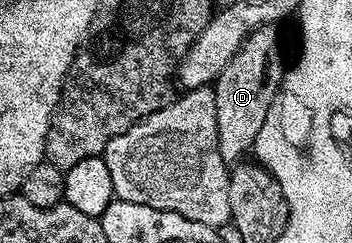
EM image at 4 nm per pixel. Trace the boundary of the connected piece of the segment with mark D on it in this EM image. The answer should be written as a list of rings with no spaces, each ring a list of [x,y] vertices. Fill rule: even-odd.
[[[270,26],[252,32],[235,58],[231,58],[227,70],[223,70],[212,85],[217,111],[217,149],[223,162],[230,166],[236,165],[244,157],[241,156],[244,152],[253,152],[253,143],[259,130],[263,130],[267,110],[271,110],[271,102],[285,80],[287,60],[285,64],[277,31],[276,27]]]

